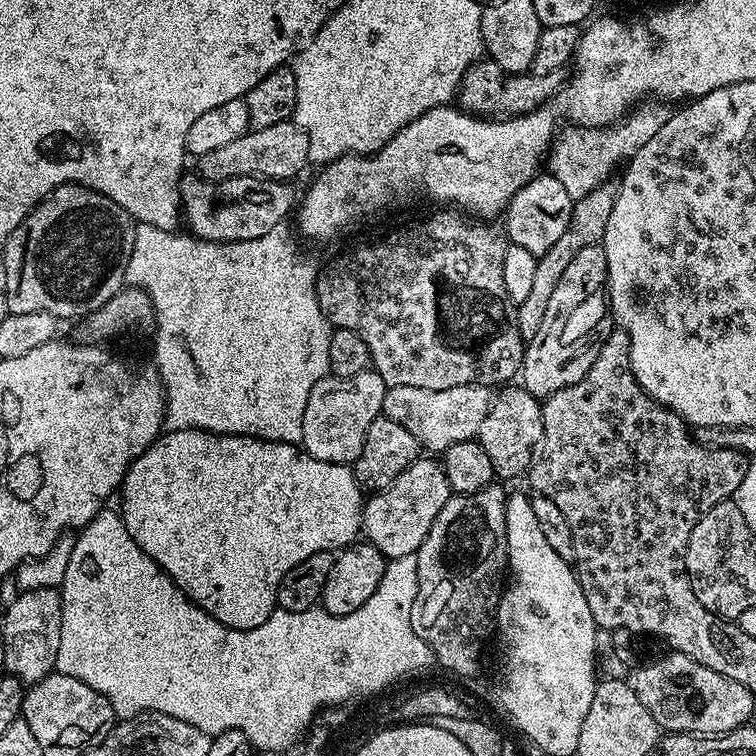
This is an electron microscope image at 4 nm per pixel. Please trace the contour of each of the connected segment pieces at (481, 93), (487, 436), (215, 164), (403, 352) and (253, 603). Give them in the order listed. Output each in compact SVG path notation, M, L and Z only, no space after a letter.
M481 58L470 65L462 78L458 107L460 111L469 112L472 116L483 116L490 120L507 120L509 116L524 116L527 112L535 112L536 109L555 101L565 83L566 72L562 68L554 70L548 76L513 74L504 72L502 66L498 66L494 61Z
M522 386L501 387L488 407L478 439L482 450L486 450L486 455L490 457L490 466L494 466L497 477L505 476L508 480L515 476L523 477L532 467L532 461L544 440L541 401Z
M287 120L286 122L278 122L278 126L266 126L265 128L254 128L249 130L246 134L242 134L242 138L238 138L235 142L230 142L227 146L221 146L218 150L212 151L210 154L202 154L198 157L198 168L199 175L203 176L206 180L229 180L230 178L238 178L239 176L262 176L266 180L283 180L285 182L295 181L295 176L303 170L304 167L309 167L310 161L308 159L308 139L306 134L302 129L300 129L296 123L292 120Z
M436 210L429 220L421 224L412 224L409 228L400 228L393 236L385 240L376 240L373 244L364 244L353 252L344 252L337 260L329 262L325 268L319 269L316 277L316 297L318 306L322 306L322 314L333 328L354 330L362 342L366 342L366 350L370 350L372 368L389 388L394 386L418 386L422 390L450 390L450 386L466 386L467 384L483 384L485 386L504 386L517 379L520 364L524 361L526 341L522 338L518 318L517 305L506 294L506 284L502 282L502 258L506 258L508 241L505 233L495 223L485 222L480 218L469 218L456 210Z
M187 428L177 432L165 431L157 436L156 441L128 467L122 485L124 501L118 504L118 511L124 517L126 530L130 530L130 538L138 542L140 549L157 564L160 571L165 572L197 606L226 626L250 630L262 626L262 622L270 618L270 614L277 607L278 586L284 575L294 566L298 566L298 562L310 558L310 554L343 550L361 535L364 500L360 487L355 482L356 473L349 465L322 462L304 451L303 447L294 444L259 440L256 436L222 436L219 432Z

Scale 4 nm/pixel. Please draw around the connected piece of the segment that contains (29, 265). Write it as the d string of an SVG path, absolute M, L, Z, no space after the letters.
M63 184L36 204L30 214L10 234L2 246L2 259L6 262L6 306L8 315L50 314L63 316L89 316L125 287L126 266L130 262L130 250L134 250L134 234L137 221L122 210L118 202L106 198L98 190L90 190L81 184Z

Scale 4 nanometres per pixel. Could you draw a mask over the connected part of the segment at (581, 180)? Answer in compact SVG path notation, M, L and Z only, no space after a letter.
M664 102L641 103L633 107L623 120L607 128L561 127L546 157L547 167L552 167L549 168L551 175L562 182L566 194L570 194L574 202L581 200L586 194L590 194L590 190L605 183L616 167L619 169L631 160L635 152L642 150L642 146L646 146L646 142L650 142L650 138L654 138L654 134L658 134L662 126L666 126L670 115L670 108L667 106L669 107Z

